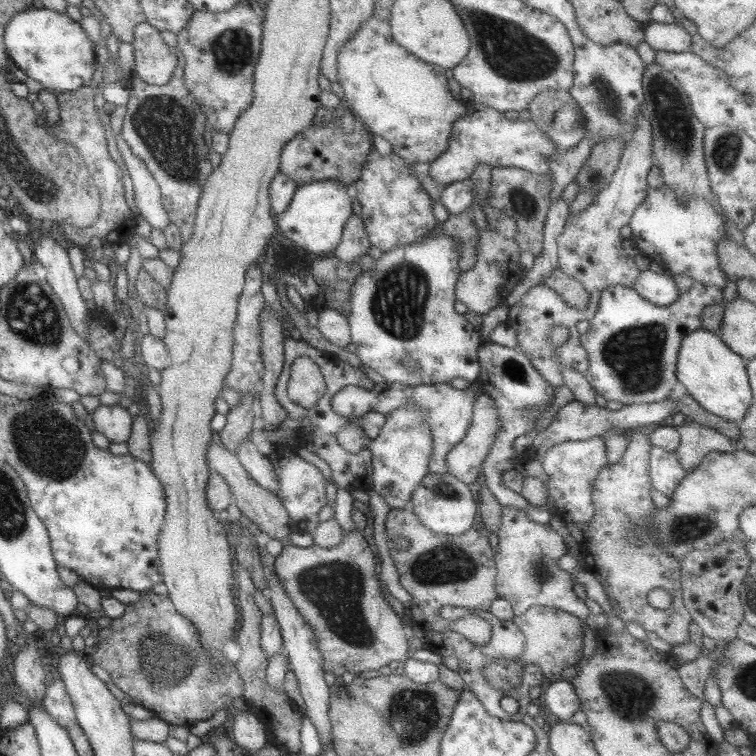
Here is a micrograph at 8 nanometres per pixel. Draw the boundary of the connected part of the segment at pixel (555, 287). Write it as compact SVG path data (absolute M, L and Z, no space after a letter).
M555 268L543 284L563 298L567 306L573 306L575 310L585 308L589 302L590 295L583 289L583 286L577 280L565 275L559 268Z

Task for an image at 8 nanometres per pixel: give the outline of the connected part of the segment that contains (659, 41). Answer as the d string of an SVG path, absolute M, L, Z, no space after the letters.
M649 21L644 30L644 41L655 51L685 52L692 44L692 38L681 25L661 24Z

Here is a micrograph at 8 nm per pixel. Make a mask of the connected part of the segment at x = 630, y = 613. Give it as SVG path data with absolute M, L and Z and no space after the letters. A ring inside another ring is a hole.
M635 429L626 432L628 443L622 457L617 463L607 464L602 468L593 483L591 498L594 515L589 524L589 538L583 540L582 554L585 560L586 569L597 574L605 594L611 603L614 614L623 623L633 622L641 626L646 633L655 634L661 641L667 642L671 647L688 641L688 626L692 617L682 603L682 590L680 587L680 562L671 557L661 545L655 543L655 537L649 524L651 524L651 512L656 508L649 497L652 486L649 478L649 449L651 444L648 436L649 429ZM661 588L670 597L671 605L666 609L653 608L647 602L649 590Z

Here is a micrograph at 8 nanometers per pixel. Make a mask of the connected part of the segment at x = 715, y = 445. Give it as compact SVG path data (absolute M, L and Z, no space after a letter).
M697 422L682 423L674 426L679 433L679 446L674 450L679 464L686 472L699 466L701 459L708 453L719 451L728 453L735 451L736 441L711 428L701 426Z

